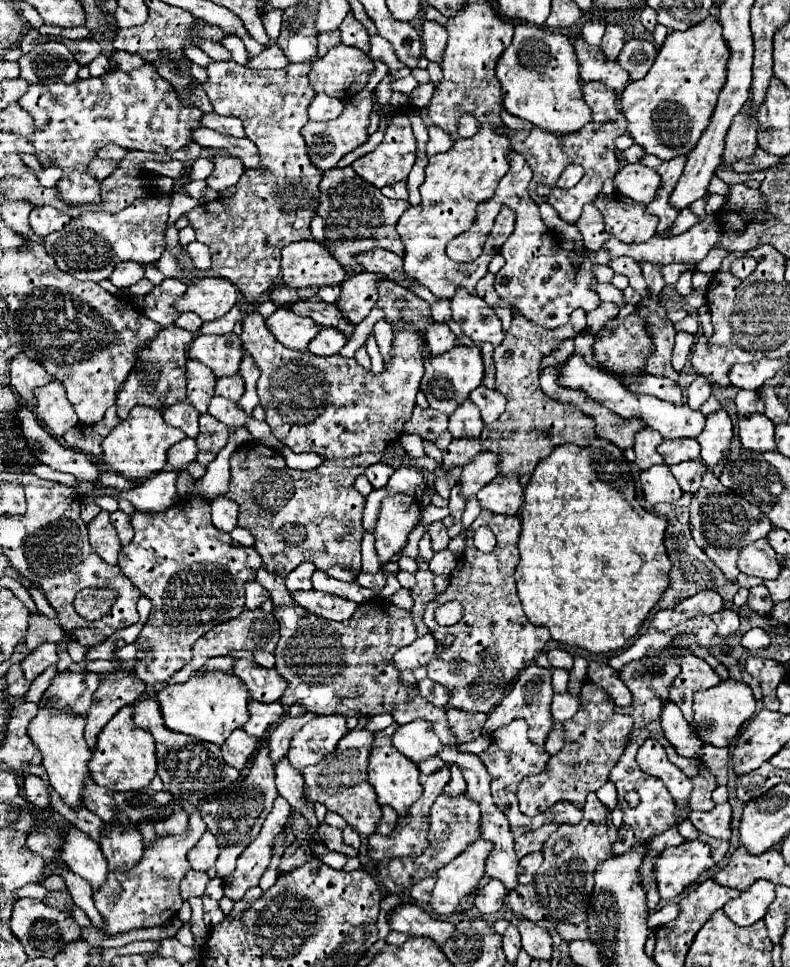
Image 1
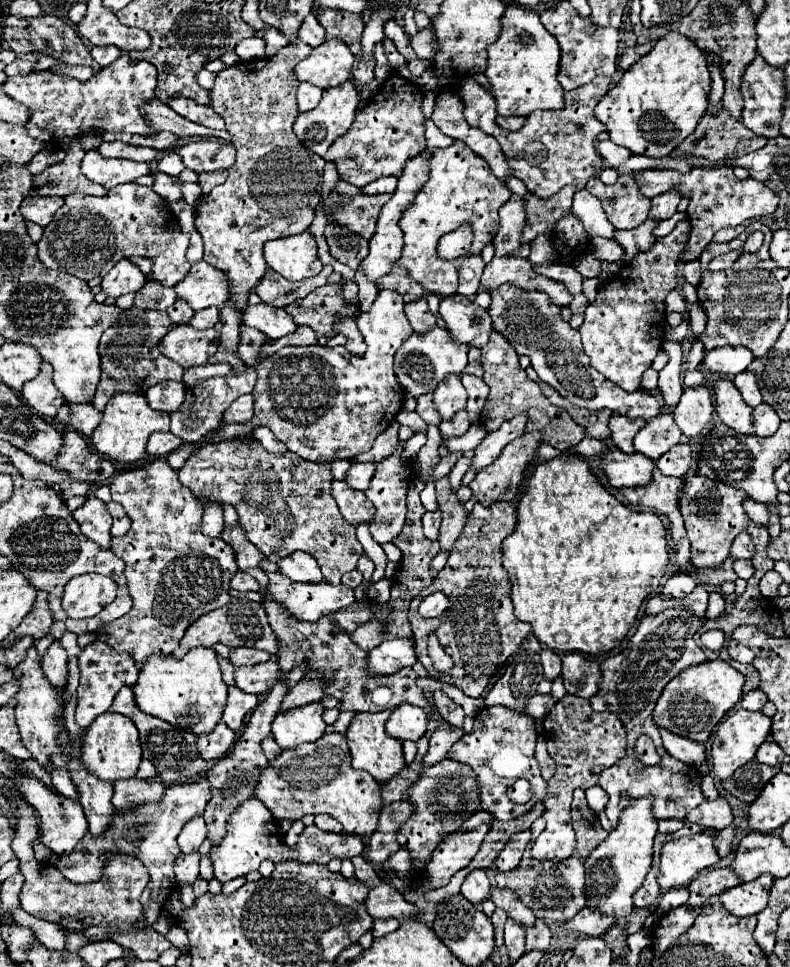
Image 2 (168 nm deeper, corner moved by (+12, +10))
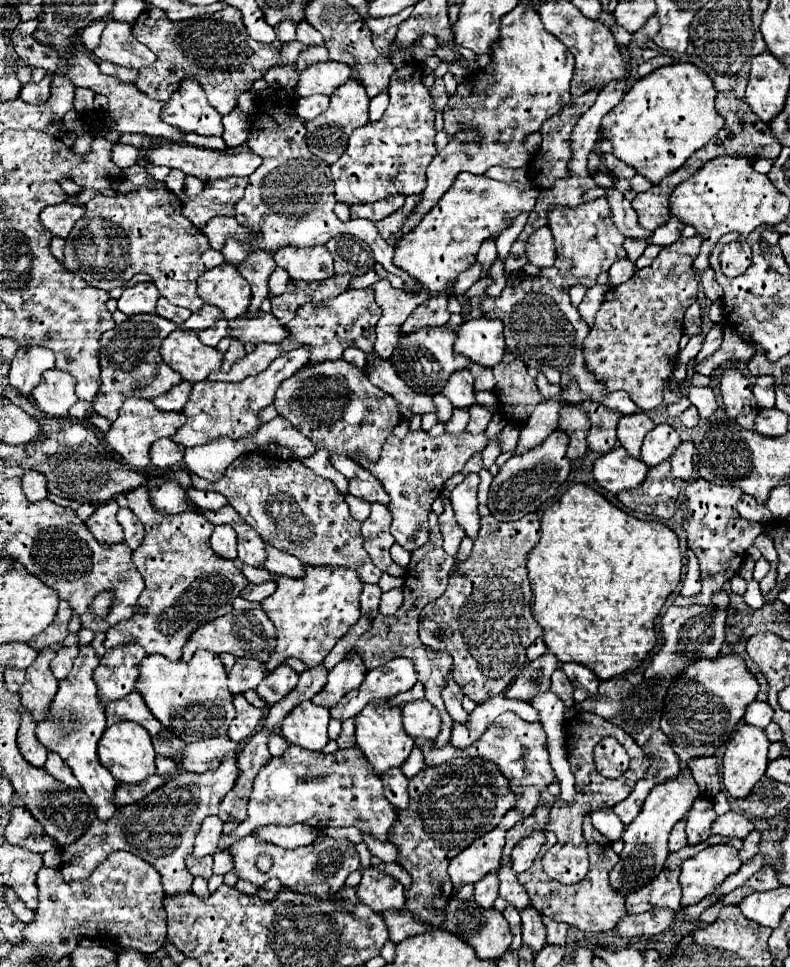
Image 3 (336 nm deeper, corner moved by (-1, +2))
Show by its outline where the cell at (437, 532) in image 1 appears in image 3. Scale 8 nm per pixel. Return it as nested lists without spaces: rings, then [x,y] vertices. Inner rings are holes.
[[[450,499],[444,501],[444,513],[438,517],[440,521],[440,533],[442,533],[442,539],[444,539],[444,551],[452,557],[456,557],[458,553],[458,547],[460,547],[460,541],[466,537],[464,529],[456,523],[454,519],[454,511],[452,511],[452,505],[450,505]]]

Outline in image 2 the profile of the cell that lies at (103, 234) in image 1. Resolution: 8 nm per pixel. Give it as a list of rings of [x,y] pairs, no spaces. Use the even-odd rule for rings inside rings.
[[[137,183],[117,185],[105,197],[67,195],[65,205],[43,229],[43,237],[37,243],[39,259],[49,269],[65,271],[79,279],[103,277],[121,257],[151,257],[155,261],[151,279],[169,287],[185,279],[191,269],[191,263],[185,259],[187,247],[189,237],[181,233],[167,203],[151,187]]]

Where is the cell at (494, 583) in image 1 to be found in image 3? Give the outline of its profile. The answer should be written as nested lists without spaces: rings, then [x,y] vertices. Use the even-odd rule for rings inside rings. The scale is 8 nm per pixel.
[[[536,513],[512,523],[498,523],[492,515],[482,517],[470,557],[456,565],[442,597],[428,603],[420,613],[420,641],[454,657],[452,675],[464,695],[474,701],[510,687],[526,663],[526,647],[542,635],[530,611],[532,591],[526,569],[526,557],[538,541],[540,517]],[[442,623],[454,629],[452,637],[442,635]]]

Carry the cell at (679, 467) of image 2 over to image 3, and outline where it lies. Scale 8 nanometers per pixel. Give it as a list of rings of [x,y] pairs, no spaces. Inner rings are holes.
[[[682,441],[676,451],[672,453],[672,475],[678,479],[692,479],[692,455],[694,455],[694,443],[692,441]]]

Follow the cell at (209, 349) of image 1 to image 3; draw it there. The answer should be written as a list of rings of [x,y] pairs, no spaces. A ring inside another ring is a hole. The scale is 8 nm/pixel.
[[[176,329],[162,341],[160,357],[170,369],[180,373],[180,377],[190,383],[204,381],[210,371],[220,369],[224,359],[222,353],[200,343],[198,335],[186,329]]]

